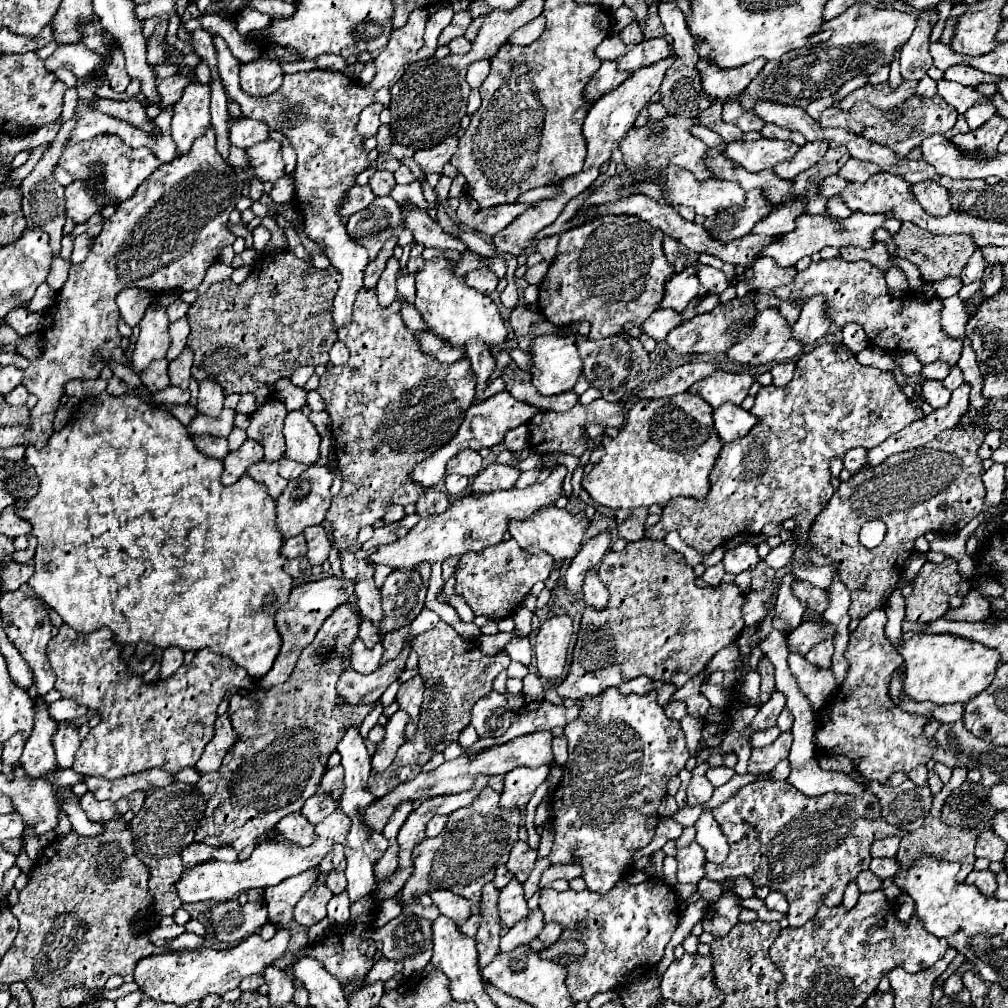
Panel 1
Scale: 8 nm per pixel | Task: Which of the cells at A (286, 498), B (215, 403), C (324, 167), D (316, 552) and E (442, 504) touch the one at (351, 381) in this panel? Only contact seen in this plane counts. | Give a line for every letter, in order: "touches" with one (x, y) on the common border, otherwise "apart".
A: touches (328, 508)
B: apart
C: touches (351, 311)
D: touches (331, 546)
E: touches (421, 495)

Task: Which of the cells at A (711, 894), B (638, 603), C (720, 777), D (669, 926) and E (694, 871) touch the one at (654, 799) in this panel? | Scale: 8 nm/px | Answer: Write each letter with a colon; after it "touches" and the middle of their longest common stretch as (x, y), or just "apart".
A: apart
B: touches (599, 693)
C: apart
D: touches (607, 891)
E: apart

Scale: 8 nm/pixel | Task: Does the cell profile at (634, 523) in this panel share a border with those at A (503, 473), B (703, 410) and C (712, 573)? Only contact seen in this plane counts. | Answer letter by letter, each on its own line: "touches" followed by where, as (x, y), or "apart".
A: apart
B: touches (631, 508)
C: apart

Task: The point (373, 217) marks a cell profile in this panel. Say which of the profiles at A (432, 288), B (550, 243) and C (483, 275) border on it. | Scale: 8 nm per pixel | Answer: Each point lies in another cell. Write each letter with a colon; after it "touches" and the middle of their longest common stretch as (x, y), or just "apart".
A: apart
B: apart
C: apart

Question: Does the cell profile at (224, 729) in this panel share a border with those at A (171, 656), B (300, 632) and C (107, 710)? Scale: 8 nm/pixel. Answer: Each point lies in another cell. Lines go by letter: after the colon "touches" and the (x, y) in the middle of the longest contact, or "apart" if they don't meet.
A: apart
B: apart
C: touches (208, 742)

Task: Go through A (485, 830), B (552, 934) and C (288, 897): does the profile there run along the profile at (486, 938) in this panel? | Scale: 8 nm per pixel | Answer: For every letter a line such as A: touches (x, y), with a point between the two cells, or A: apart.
A: touches (481, 891)
B: apart
C: apart

